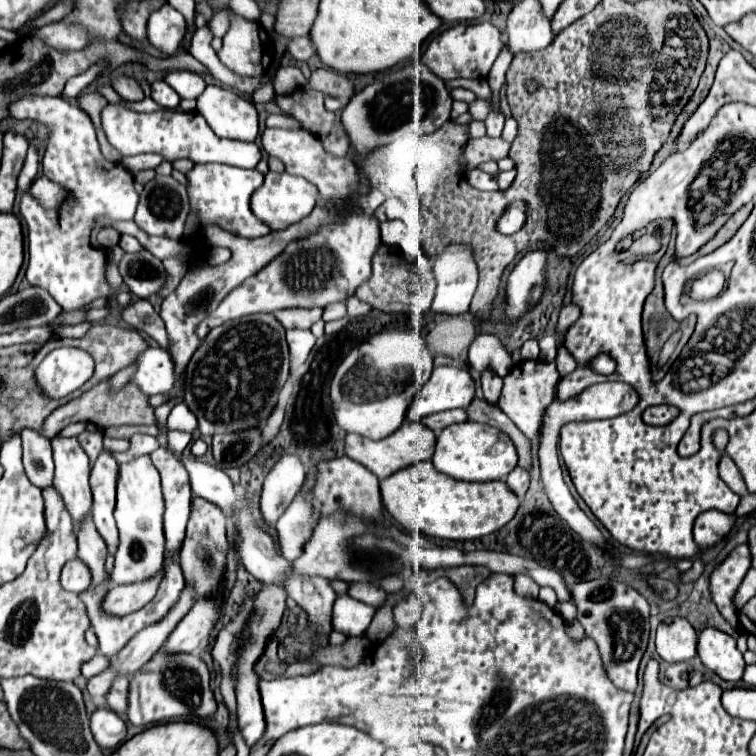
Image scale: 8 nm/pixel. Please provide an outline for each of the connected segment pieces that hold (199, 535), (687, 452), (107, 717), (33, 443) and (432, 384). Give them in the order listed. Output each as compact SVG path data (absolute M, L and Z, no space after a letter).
M200 498L192 500L192 514L188 520L186 538L180 552L180 566L186 580L196 588L198 598L208 596L220 588L228 554L228 540L224 526L226 526L226 516L220 512L220 508L216 508L216 504L208 504L208 500Z
M698 414L698 416L692 416L692 424L688 428L688 432L682 436L680 444L678 444L678 454L680 456L692 456L698 452L700 448L700 426L708 420L706 414Z
M96 710L90 716L90 728L100 748L116 748L126 740L126 724L112 710Z
M22 430L22 448L24 448L22 462L24 462L28 480L38 488L46 488L48 484L52 484L54 462L52 462L50 440L44 436L38 436L36 432Z
M438 366L434 368L428 384L414 396L408 406L408 420L420 422L422 418L452 410L452 408L468 408L474 398L474 380L468 370L454 366Z

